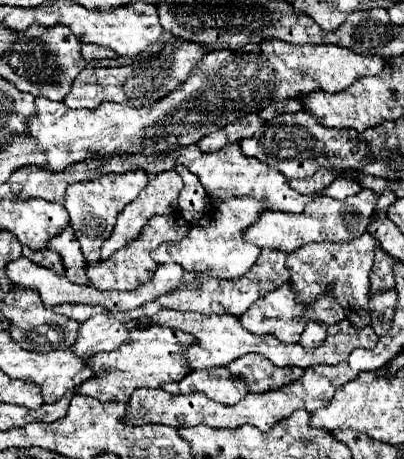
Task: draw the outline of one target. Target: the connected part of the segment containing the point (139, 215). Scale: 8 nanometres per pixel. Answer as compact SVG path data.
M174 169L162 171L162 173L158 173L154 179L150 179L148 185L146 185L146 189L140 193L140 197L136 197L136 201L132 201L132 205L128 205L128 207L120 213L120 217L118 217L118 221L116 221L116 225L114 225L112 235L110 235L110 237L104 241L104 245L102 245L102 259L108 259L114 251L126 247L132 239L136 239L138 233L140 233L140 229L144 227L144 223L146 223L152 215L168 215L168 213L174 213L174 211L178 209L178 201L176 201L176 199L178 199L180 189L182 189L182 179L180 179L180 175L178 175Z

